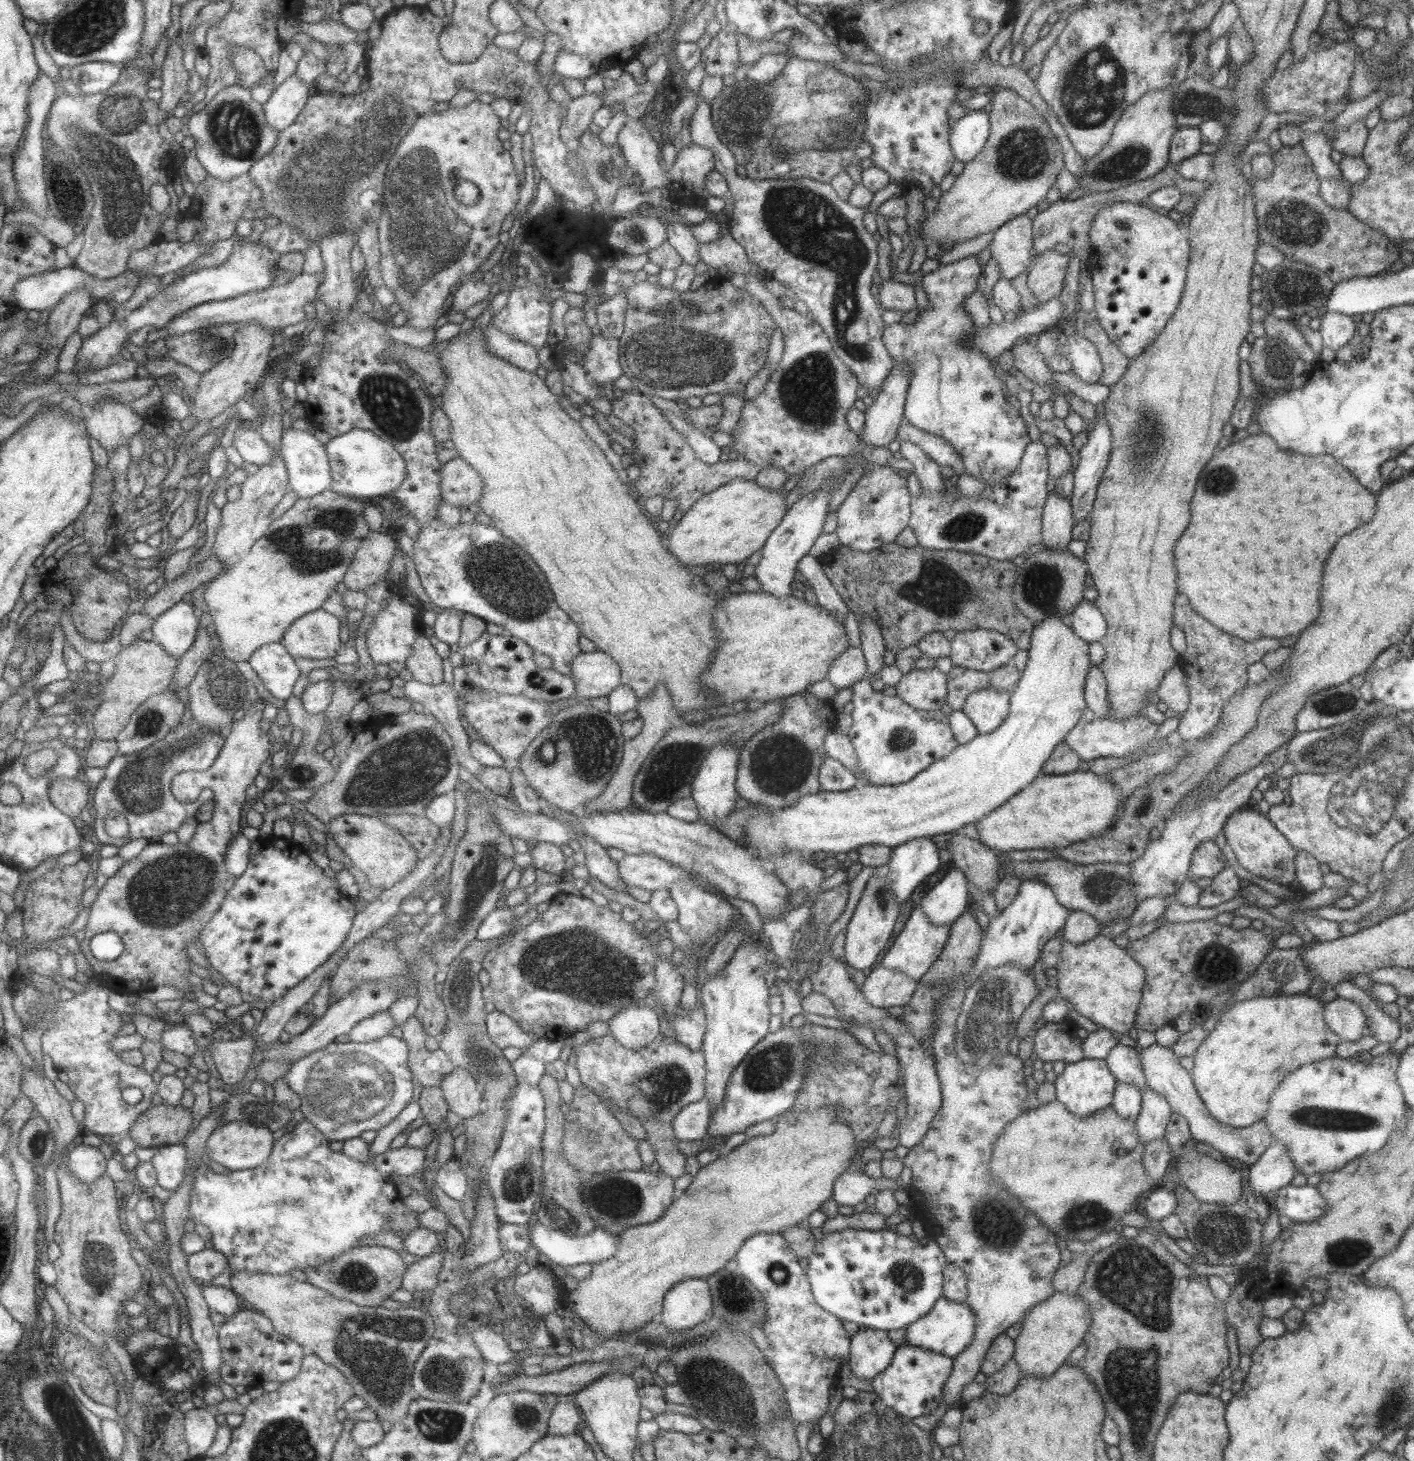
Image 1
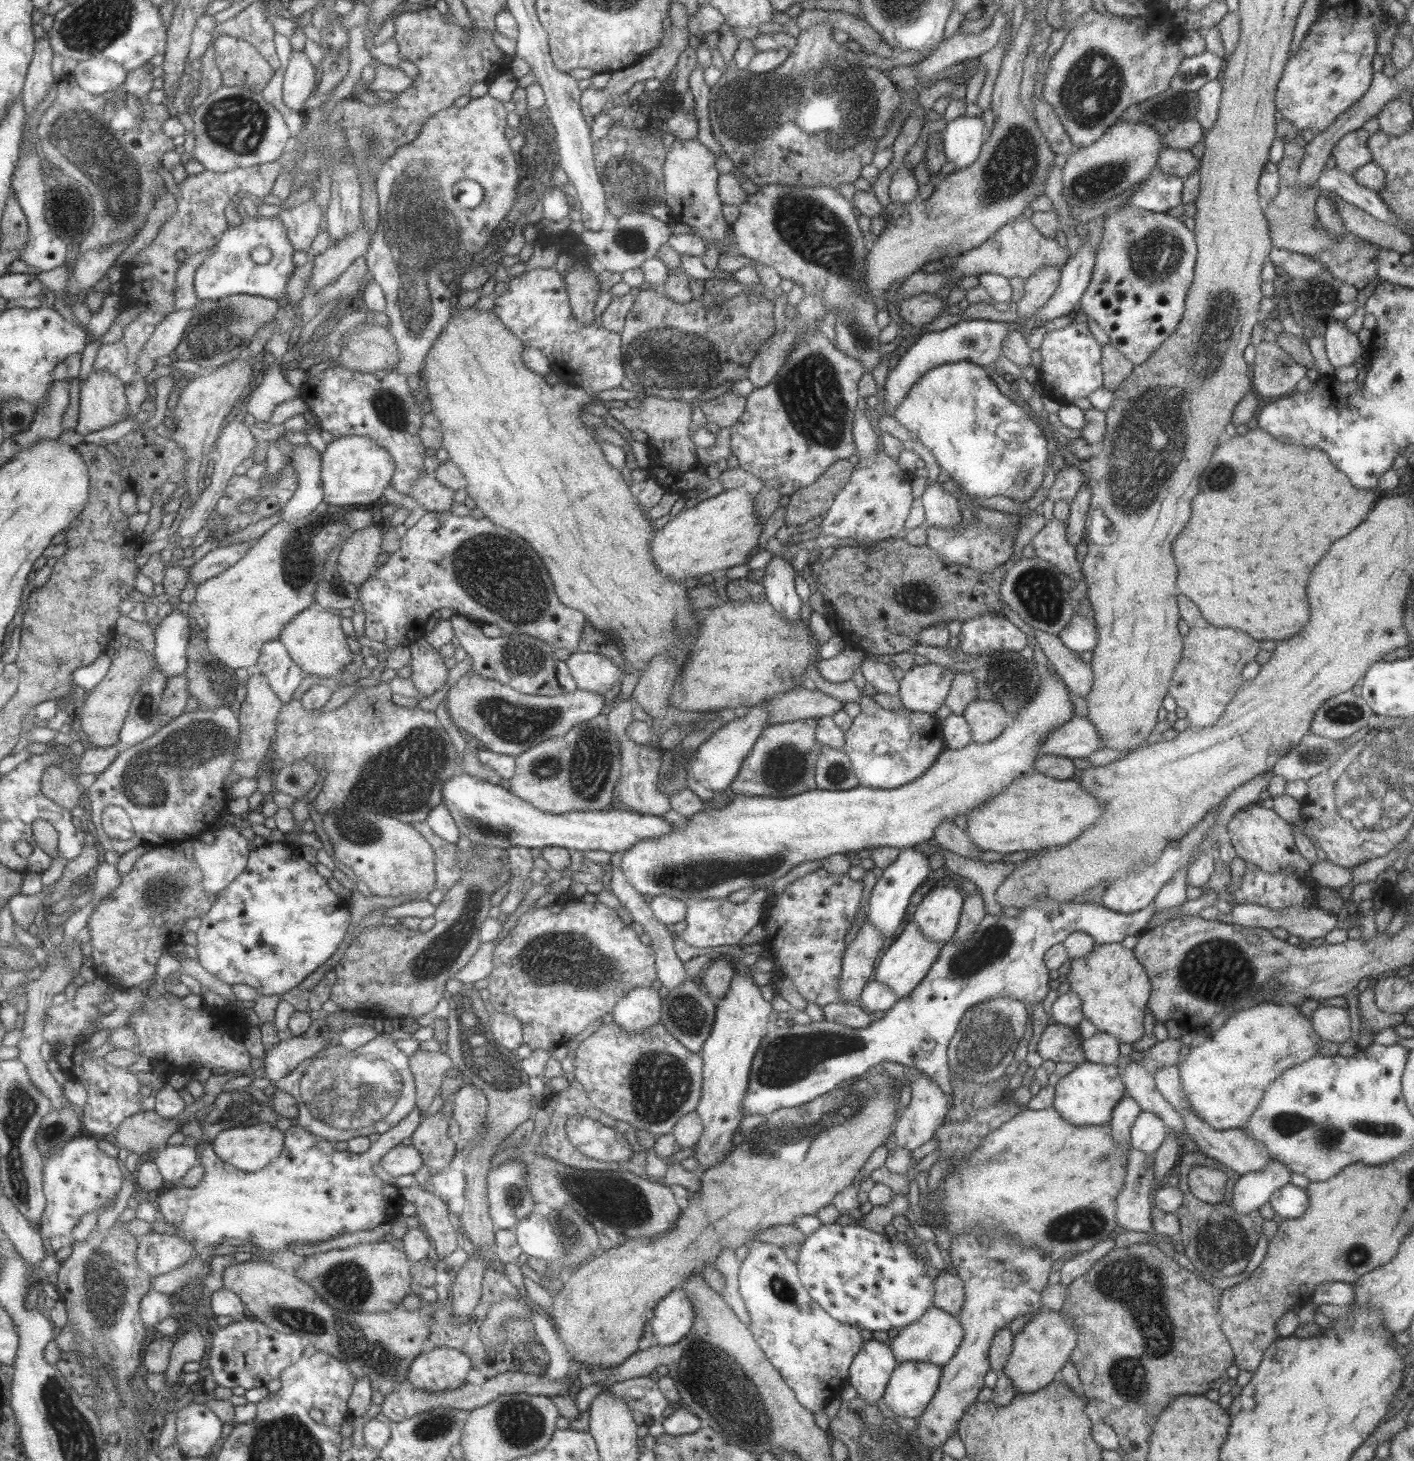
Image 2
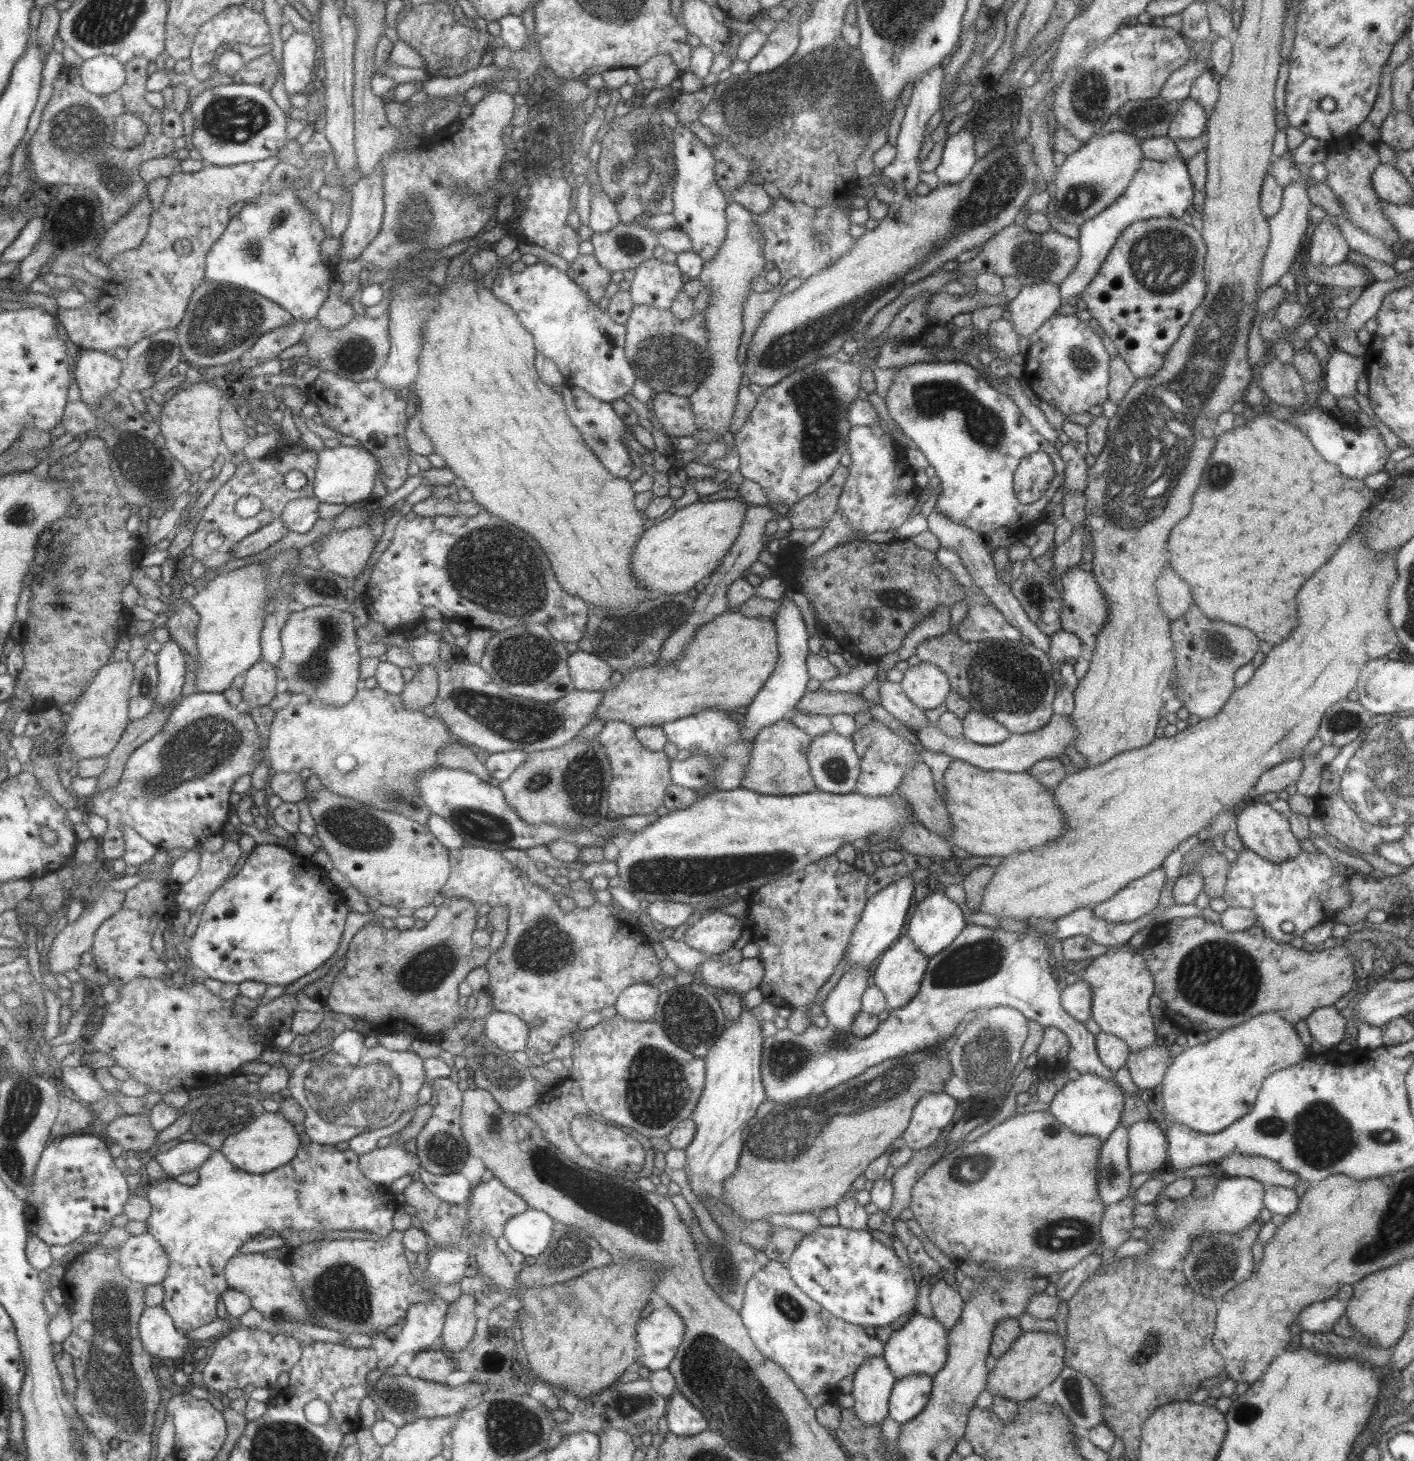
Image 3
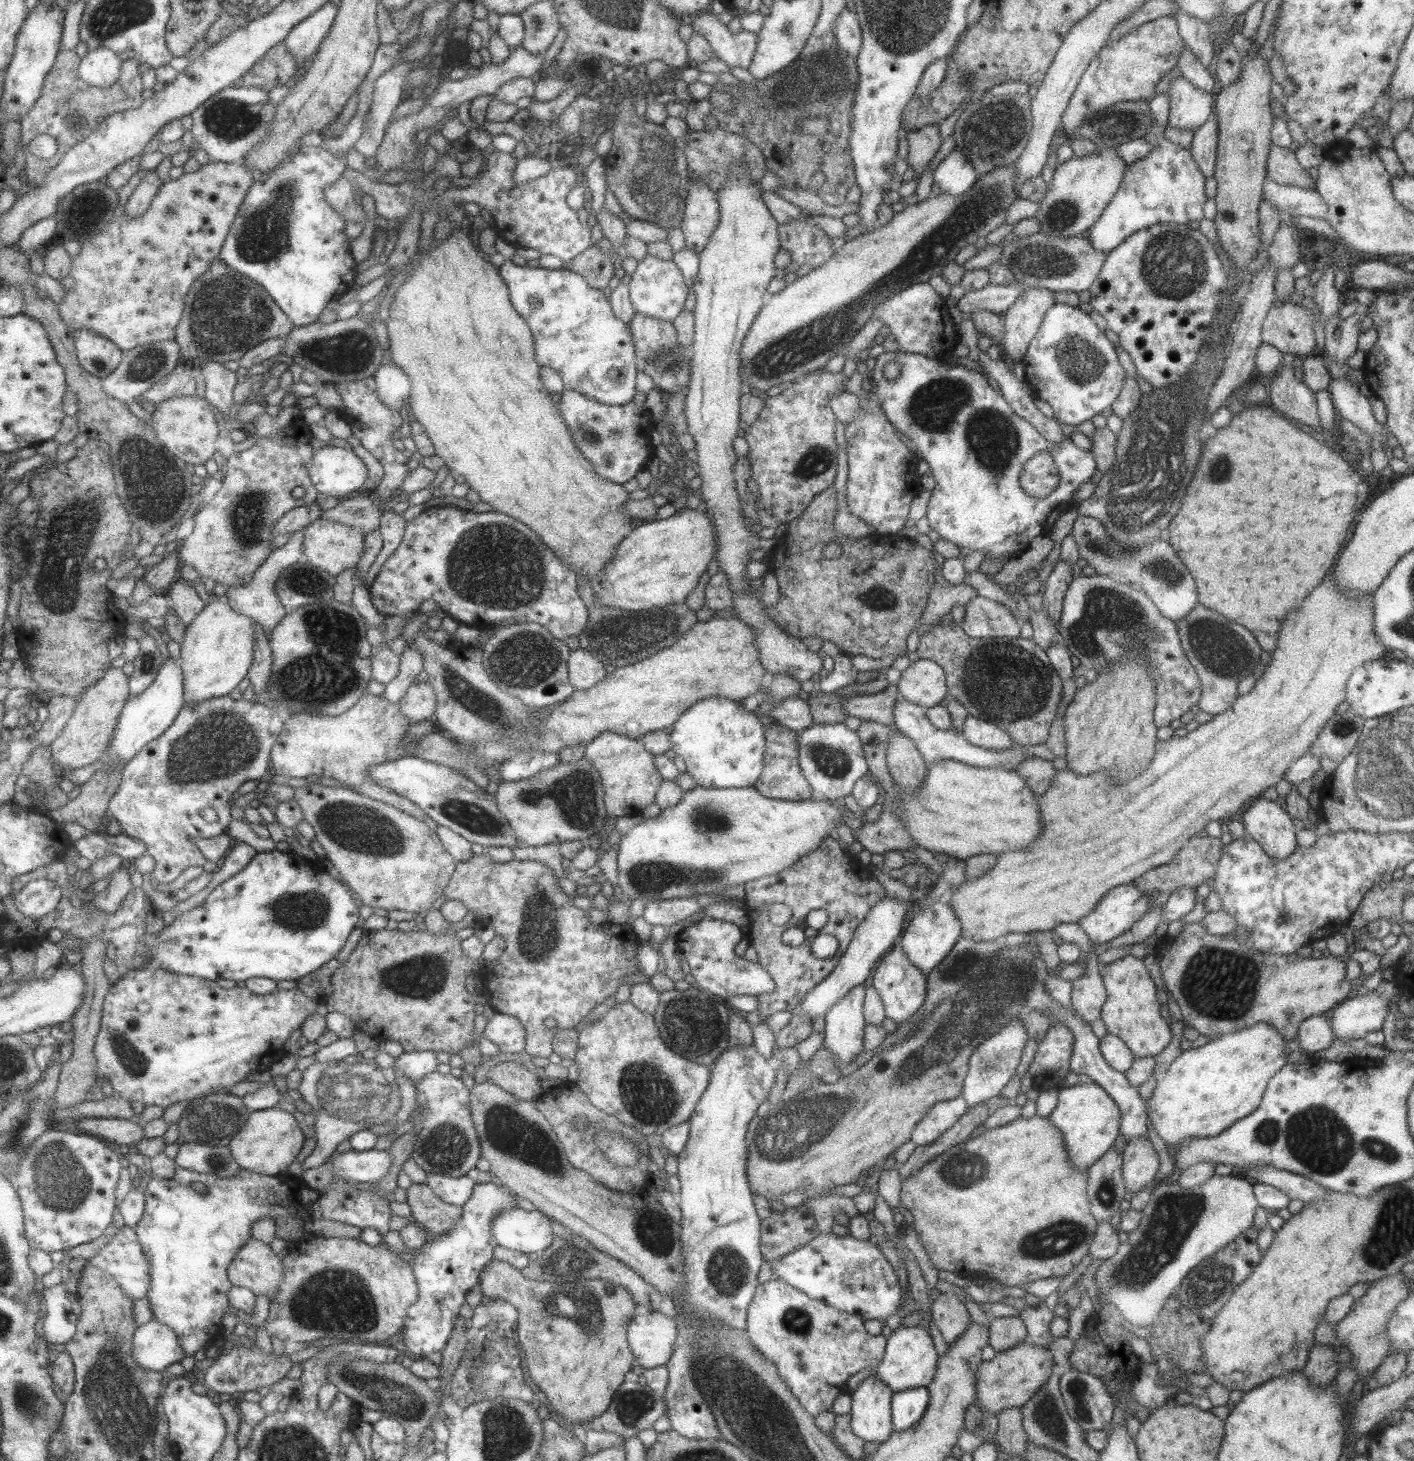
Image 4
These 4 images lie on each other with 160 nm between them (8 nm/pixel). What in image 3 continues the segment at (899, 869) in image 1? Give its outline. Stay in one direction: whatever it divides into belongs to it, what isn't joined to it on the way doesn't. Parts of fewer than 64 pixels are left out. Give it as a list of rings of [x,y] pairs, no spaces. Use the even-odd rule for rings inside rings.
[[[901,876],[899,880],[893,880],[888,886],[881,888],[879,892],[868,898],[848,940],[846,967],[853,965],[854,967],[871,968],[871,962],[875,958],[879,958],[883,951],[887,950],[899,938],[903,924],[905,924],[905,916],[914,905],[915,885],[909,876]]]

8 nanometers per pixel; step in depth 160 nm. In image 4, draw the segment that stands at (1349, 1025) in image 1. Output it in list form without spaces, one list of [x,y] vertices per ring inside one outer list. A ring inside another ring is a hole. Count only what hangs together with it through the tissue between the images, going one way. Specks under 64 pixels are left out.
[[[1321,1013],[1305,1018],[1297,1028],[1296,1038],[1299,1041],[1298,1049],[1303,1050],[1304,1057],[1326,1049],[1335,1038],[1329,1014]]]

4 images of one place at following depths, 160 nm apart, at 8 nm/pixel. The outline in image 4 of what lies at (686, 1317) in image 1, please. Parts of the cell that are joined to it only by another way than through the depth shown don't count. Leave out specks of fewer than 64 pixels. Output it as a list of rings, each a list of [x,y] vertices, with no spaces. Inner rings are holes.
[[[636,1306],[636,1312],[631,1317],[627,1327],[627,1342],[634,1356],[634,1365],[649,1369],[662,1366],[669,1361],[676,1347],[678,1322],[671,1316],[665,1316],[658,1311],[651,1311]]]

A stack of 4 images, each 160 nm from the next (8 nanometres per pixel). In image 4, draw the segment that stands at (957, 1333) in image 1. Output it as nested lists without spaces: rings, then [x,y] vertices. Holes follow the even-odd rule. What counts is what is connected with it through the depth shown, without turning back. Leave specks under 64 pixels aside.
[[[901,1324],[892,1330],[886,1339],[884,1355],[873,1372],[875,1378],[879,1378],[879,1382],[883,1382],[883,1385],[888,1386],[894,1393],[929,1385],[936,1372],[937,1360],[937,1351],[929,1333],[920,1325],[905,1327]]]

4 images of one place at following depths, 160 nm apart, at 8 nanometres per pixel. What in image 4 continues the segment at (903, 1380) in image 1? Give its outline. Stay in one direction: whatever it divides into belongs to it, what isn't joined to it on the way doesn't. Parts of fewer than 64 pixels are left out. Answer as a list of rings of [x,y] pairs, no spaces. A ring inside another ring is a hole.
[[[915,1387],[892,1393],[890,1415],[892,1430],[902,1431],[913,1426],[927,1408],[929,1391],[926,1387]]]

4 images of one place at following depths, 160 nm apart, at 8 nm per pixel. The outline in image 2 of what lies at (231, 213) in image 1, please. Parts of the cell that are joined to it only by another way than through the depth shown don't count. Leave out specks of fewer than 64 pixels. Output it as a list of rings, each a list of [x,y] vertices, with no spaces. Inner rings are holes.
[[[274,160],[273,162],[266,162],[260,165],[253,165],[249,166],[247,168],[234,168],[233,170],[230,170],[229,172],[224,173],[216,173],[211,172],[210,170],[206,170],[205,172],[198,174],[197,176],[187,176],[186,179],[184,179],[181,183],[179,183],[180,186],[180,196],[178,198],[178,211],[161,227],[160,233],[158,234],[158,237],[156,238],[156,241],[153,242],[152,246],[149,246],[145,248],[145,250],[142,250],[135,258],[134,260],[131,260],[131,264],[123,269],[124,272],[124,278],[119,282],[118,289],[120,293],[122,293],[125,296],[125,302],[127,302],[127,307],[140,307],[140,312],[137,313],[137,317],[141,316],[141,314],[145,314],[149,308],[155,308],[155,310],[159,310],[161,314],[165,314],[165,316],[169,316],[170,314],[173,314],[175,312],[175,290],[177,290],[177,272],[189,262],[188,258],[192,257],[194,254],[197,254],[198,252],[201,252],[202,250],[205,250],[206,248],[211,248],[211,246],[215,245],[217,242],[219,242],[220,237],[225,232],[227,228],[227,220],[225,219],[225,215],[223,215],[223,208],[227,206],[227,204],[232,204],[237,201],[237,199],[240,197],[240,195],[246,195],[251,196],[252,199],[261,199],[264,196],[267,196],[269,194],[270,188],[273,186],[273,183],[275,182],[275,179],[277,176],[279,176],[280,171],[283,167],[279,165],[279,160]],[[180,250],[186,250],[188,252],[188,258],[186,260],[176,260],[176,256]]]

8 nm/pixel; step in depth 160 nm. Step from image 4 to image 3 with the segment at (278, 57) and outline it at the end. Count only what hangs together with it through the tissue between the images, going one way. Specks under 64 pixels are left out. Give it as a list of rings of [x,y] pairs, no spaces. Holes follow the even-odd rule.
[[[265,53],[241,66],[239,74],[233,77],[235,85],[257,85],[269,91],[278,78],[282,65],[277,67],[270,53]]]

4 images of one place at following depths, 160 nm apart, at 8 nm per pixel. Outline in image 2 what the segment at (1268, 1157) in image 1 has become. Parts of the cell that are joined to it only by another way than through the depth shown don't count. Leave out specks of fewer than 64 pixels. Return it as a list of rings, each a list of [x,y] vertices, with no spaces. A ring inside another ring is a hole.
[[[1272,1158],[1261,1170],[1240,1175],[1232,1186],[1232,1209],[1244,1215],[1259,1208],[1274,1190],[1289,1183],[1291,1173],[1282,1162]]]

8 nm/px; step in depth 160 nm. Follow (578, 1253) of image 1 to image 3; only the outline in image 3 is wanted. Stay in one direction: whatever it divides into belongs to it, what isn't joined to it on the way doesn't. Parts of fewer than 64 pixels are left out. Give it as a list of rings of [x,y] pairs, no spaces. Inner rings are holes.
[[[530,1207],[508,1218],[502,1238],[523,1257],[535,1258],[547,1249],[552,1226],[547,1213]]]

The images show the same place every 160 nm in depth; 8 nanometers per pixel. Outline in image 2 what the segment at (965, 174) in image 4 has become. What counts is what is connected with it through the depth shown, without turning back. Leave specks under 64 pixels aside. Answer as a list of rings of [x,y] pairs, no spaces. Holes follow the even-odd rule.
[[[961,115],[946,122],[941,137],[946,162],[952,162],[955,170],[962,169],[969,166],[978,157],[981,145],[986,137],[986,124],[981,117]]]

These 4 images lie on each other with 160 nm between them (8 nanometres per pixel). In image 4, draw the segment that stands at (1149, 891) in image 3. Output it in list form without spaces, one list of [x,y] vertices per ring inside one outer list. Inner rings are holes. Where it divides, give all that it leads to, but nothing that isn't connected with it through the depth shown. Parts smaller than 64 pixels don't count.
[[[1128,883],[1107,891],[1097,906],[1077,923],[1093,945],[1101,944],[1123,934],[1149,910],[1150,898]]]

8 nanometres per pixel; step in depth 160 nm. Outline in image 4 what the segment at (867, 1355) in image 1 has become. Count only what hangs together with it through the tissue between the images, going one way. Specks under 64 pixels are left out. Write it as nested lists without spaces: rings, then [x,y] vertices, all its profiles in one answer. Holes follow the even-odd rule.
[[[872,1372],[850,1392],[850,1427],[863,1442],[883,1442],[892,1430],[892,1390]]]

